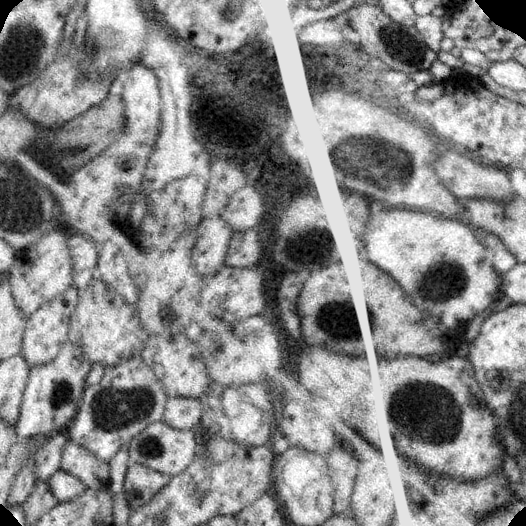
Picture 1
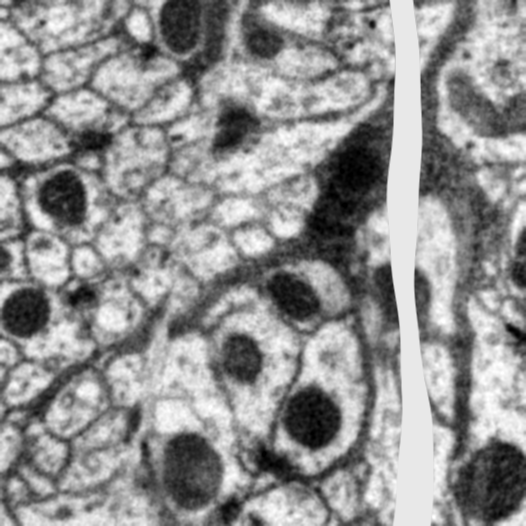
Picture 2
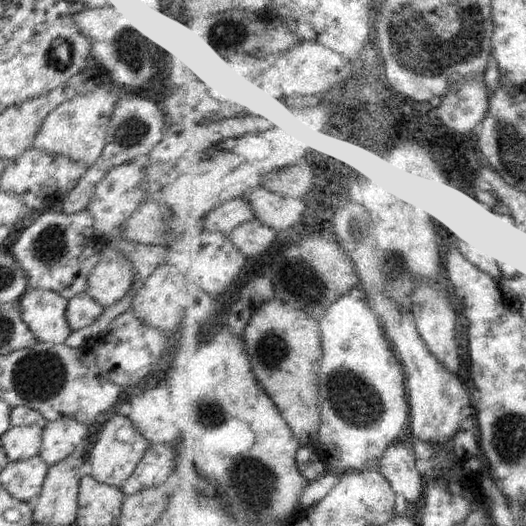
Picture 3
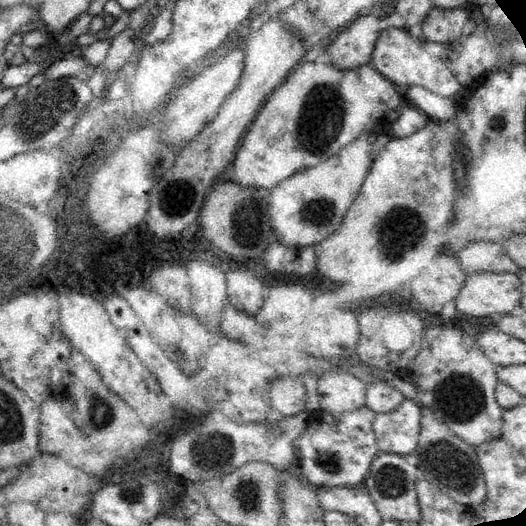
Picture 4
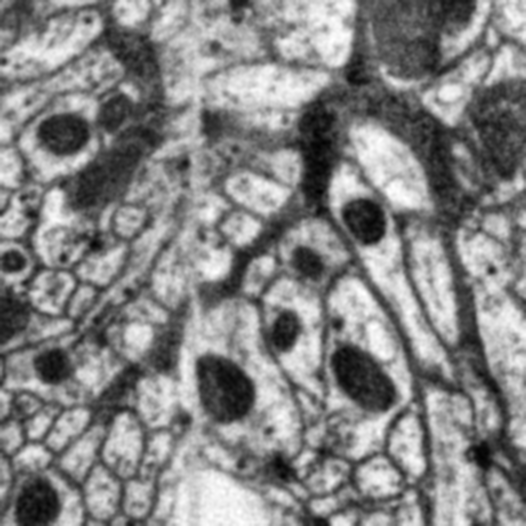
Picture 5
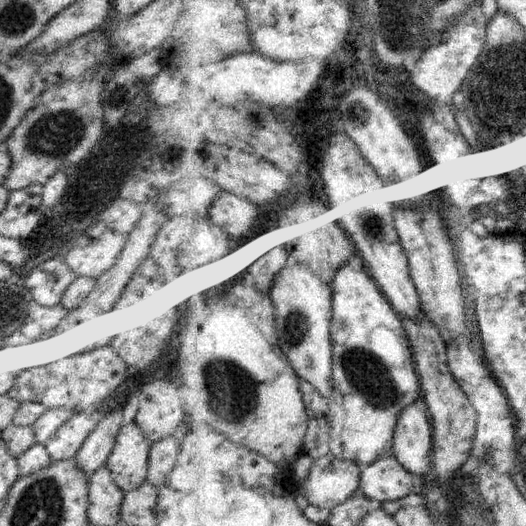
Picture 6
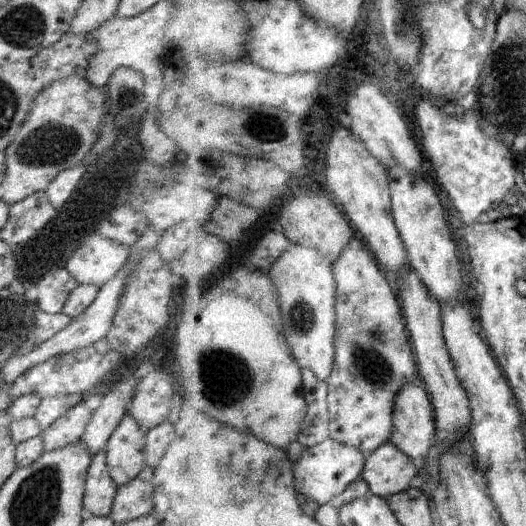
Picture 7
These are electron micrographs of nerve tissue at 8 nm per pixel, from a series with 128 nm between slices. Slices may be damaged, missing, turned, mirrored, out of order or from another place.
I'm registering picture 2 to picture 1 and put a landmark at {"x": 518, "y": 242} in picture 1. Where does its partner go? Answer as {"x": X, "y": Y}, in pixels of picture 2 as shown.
{"x": 374, "y": 469}

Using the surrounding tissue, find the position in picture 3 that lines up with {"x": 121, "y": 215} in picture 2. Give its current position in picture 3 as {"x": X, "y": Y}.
{"x": 120, "y": 255}

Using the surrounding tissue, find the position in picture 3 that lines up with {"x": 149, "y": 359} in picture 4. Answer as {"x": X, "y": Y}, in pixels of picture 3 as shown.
{"x": 233, "y": 122}

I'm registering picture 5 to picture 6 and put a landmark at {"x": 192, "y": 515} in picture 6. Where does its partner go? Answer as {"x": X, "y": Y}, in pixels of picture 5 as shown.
{"x": 188, "y": 503}

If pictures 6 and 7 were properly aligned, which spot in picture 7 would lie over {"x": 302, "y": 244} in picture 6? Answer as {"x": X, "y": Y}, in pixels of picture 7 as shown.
{"x": 301, "y": 240}

